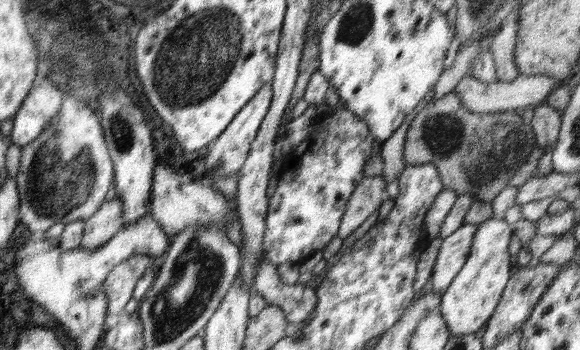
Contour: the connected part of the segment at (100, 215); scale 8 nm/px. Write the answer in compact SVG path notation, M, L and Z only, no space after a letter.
M118 197L106 201L85 221L80 241L83 249L95 249L107 243L123 226L123 206Z

